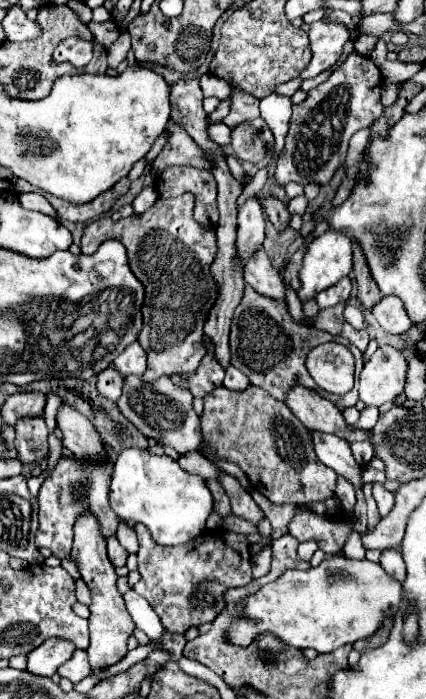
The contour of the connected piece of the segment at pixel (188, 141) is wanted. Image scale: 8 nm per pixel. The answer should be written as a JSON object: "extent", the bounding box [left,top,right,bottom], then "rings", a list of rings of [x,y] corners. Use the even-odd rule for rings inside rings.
{"extent":[152,120,210,176],"rings":[[[170,120],[170,138],[160,156],[152,162],[154,176],[164,172],[170,166],[194,166],[194,168],[210,168],[206,152],[202,152],[196,142],[176,124]]]}

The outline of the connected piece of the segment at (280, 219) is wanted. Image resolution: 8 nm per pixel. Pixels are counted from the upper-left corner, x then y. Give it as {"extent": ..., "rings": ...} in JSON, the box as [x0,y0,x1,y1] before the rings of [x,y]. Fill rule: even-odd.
{"extent":[258,194,290,228],"rings":[[[268,194],[268,196],[262,196],[262,198],[258,198],[258,200],[260,200],[260,204],[264,206],[266,216],[272,220],[272,224],[274,224],[276,228],[284,228],[284,226],[288,224],[290,212],[288,212],[288,208],[286,208],[276,196]]]}

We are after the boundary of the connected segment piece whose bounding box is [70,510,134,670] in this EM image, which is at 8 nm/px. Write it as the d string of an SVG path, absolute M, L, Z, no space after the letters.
M82 512L74 524L74 546L70 554L78 566L78 572L82 580L88 584L92 592L92 604L90 604L90 646L88 646L88 658L94 668L102 666L112 666L118 660L126 656L126 640L134 630L134 622L126 610L126 602L122 594L116 588L116 568L112 562L108 562L108 552L106 552L106 538L100 532L100 522L92 512Z

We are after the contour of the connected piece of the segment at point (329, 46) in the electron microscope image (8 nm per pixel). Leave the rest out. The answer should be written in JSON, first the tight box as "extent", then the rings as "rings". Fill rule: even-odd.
{"extent":[300,20,350,78],"rings":[[[318,20],[310,24],[308,36],[310,36],[310,48],[312,48],[312,62],[300,74],[302,78],[318,76],[326,68],[334,66],[342,56],[344,44],[350,40],[350,30],[342,22]]]}

